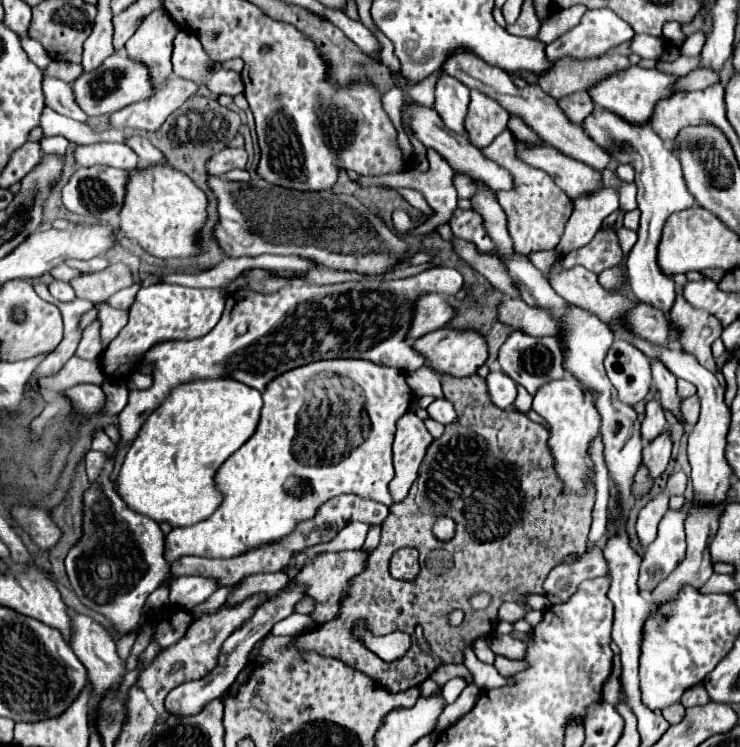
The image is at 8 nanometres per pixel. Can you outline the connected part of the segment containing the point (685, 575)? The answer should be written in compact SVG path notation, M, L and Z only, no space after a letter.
M689 501L687 507L687 519L685 519L685 533L687 533L687 557L685 561L663 581L659 583L659 587L655 587L653 591L653 607L667 601L667 599L675 599L677 591L681 589L681 585L693 585L693 587L701 587L711 575L713 575L713 565L711 565L711 555L707 551L711 539L717 533L719 527L719 517L721 517L723 509L721 507L695 507L695 503Z

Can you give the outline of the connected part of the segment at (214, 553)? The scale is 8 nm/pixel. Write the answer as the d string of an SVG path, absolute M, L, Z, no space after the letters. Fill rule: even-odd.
M363 359L315 361L277 375L265 389L255 433L215 475L215 487L223 495L223 503L209 519L191 527L171 529L171 533L165 535L167 563L175 563L183 555L229 559L261 545L277 543L291 535L299 523L315 517L325 501L343 493L353 493L383 505L393 503L387 485L393 479L395 423L413 399L405 375L399 369ZM319 371L335 371L335 375L351 379L351 383L363 391L363 399L353 405L355 413L341 417L341 413L331 411L331 421L325 419L325 427L307 427L313 425L313 419L311 423L307 419L301 421L305 407L303 393ZM289 475L313 483L313 493L311 489L307 491L309 495L285 493L283 483Z

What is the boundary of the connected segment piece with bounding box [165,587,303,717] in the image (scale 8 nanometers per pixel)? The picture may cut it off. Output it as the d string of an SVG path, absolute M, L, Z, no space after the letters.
M295 587L295 591L287 591L283 595L275 595L275 597L269 597L269 601L265 601L263 605L257 607L255 615L239 629L235 631L223 645L221 649L221 657L219 657L219 665L215 667L213 673L209 673L205 679L199 679L199 681L191 681L191 683L183 683L179 687L175 687L167 699L165 699L165 707L171 711L171 715L183 715L183 717L189 717L189 715L197 715L199 711L203 711L203 707L207 703L211 703L211 699L221 699L225 695L225 691L231 687L231 683L237 679L239 671L249 663L247 655L251 651L251 647L255 647L257 641L261 641L269 631L271 627L285 619L287 615L293 613L293 607L295 603L303 599L303 591L299 591L299 587Z

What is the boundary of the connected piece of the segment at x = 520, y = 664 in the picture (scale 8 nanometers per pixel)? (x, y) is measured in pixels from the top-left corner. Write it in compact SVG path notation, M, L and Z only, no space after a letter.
M496 655L494 666L502 676L508 677L526 669L527 663L524 661L509 660L503 656Z

